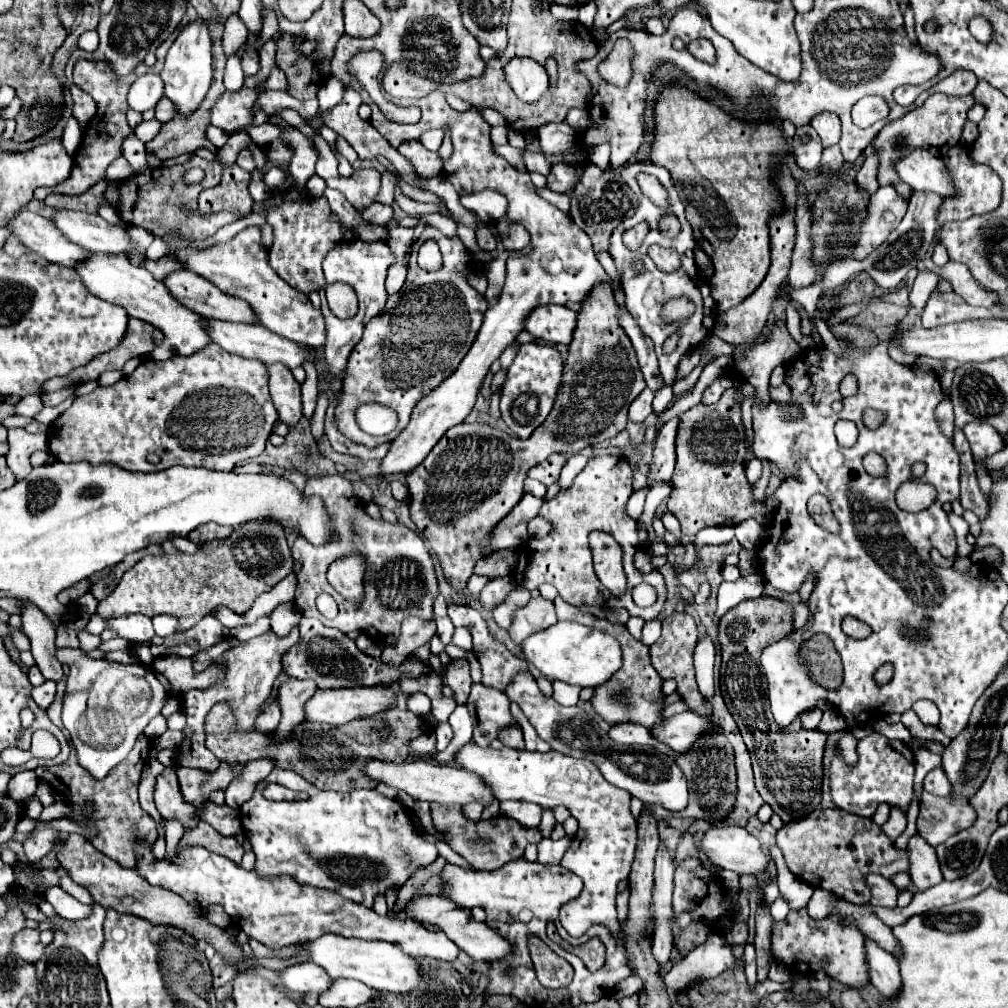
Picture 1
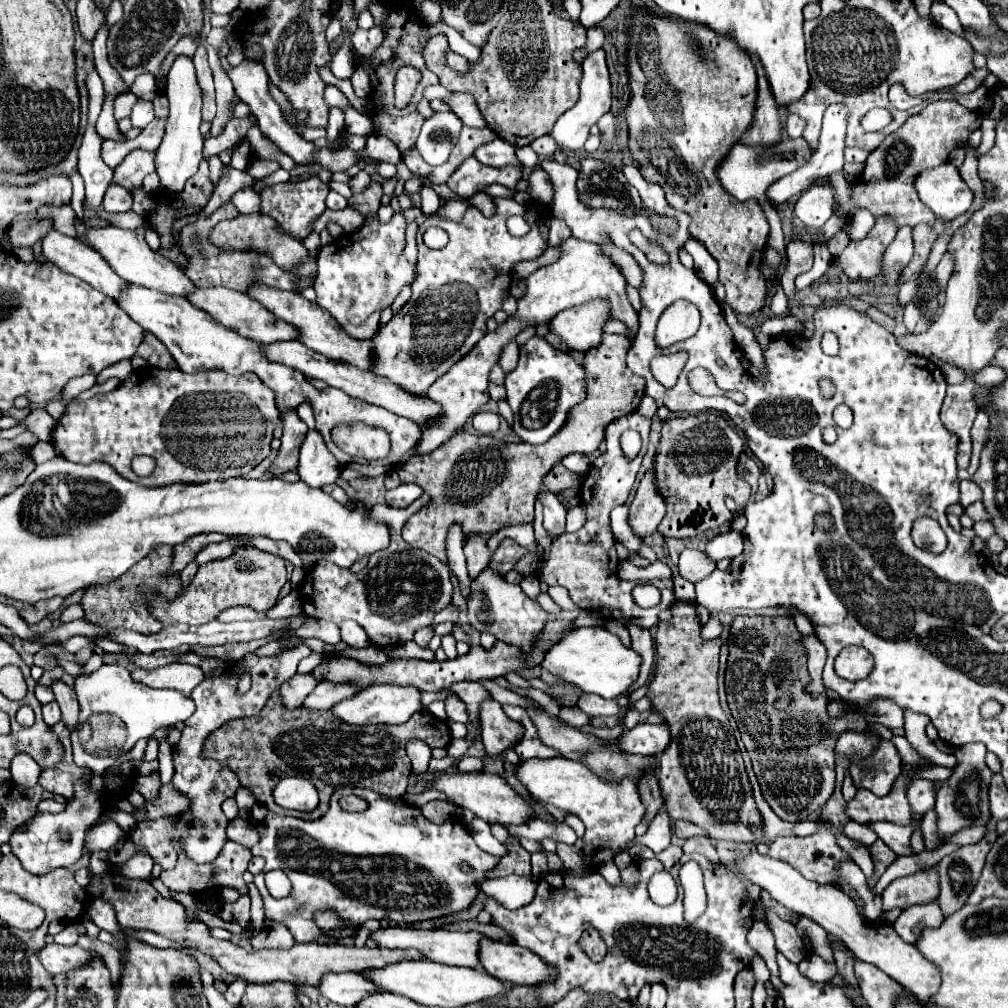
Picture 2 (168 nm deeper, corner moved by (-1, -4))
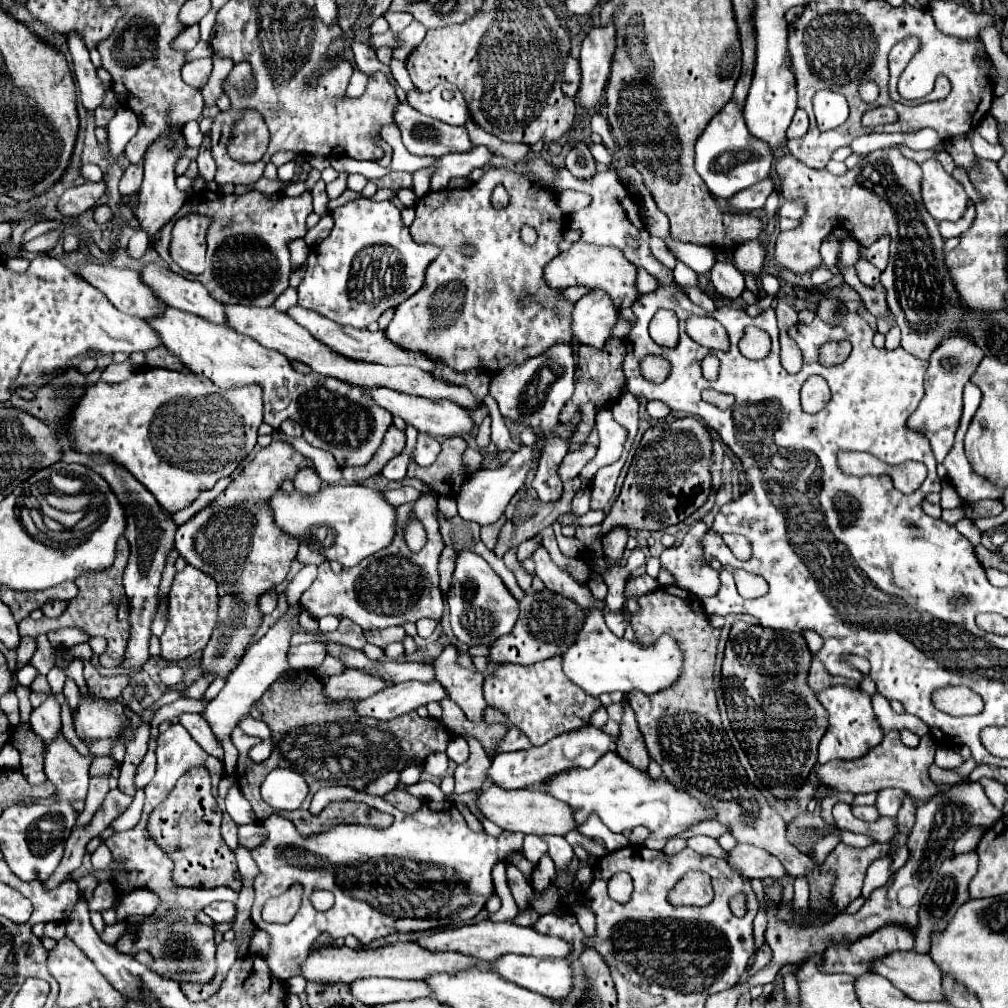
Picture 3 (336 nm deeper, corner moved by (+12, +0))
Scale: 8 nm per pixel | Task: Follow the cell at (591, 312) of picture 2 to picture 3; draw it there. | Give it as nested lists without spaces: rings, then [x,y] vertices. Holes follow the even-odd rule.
[[[591,290],[575,302],[571,332],[577,342],[599,348],[611,336],[611,328],[617,320],[619,310],[613,306],[611,298],[603,290]]]

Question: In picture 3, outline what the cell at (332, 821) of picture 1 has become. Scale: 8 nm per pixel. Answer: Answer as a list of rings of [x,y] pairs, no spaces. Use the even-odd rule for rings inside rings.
[[[325,786],[313,796],[311,812],[319,814],[331,800],[341,798],[353,798],[379,812],[393,814],[395,822],[387,828],[335,824],[323,832],[303,836],[291,820],[271,814],[261,822],[267,830],[265,842],[251,850],[251,856],[261,870],[261,876],[253,880],[255,904],[251,920],[257,928],[271,934],[271,954],[267,964],[279,980],[299,974],[307,950],[313,950],[313,942],[321,932],[329,932],[333,938],[353,934],[367,946],[371,940],[393,932],[433,930],[437,926],[473,918],[493,894],[493,864],[497,860],[509,862],[509,852],[521,852],[523,846],[523,834],[517,832],[503,832],[501,836],[471,832],[453,802],[425,802],[415,814],[405,814],[383,796],[373,796],[353,786]],[[295,882],[305,886],[305,894],[293,922],[263,922],[263,904]],[[315,890],[333,892],[335,904],[327,912],[313,908],[309,896]]]

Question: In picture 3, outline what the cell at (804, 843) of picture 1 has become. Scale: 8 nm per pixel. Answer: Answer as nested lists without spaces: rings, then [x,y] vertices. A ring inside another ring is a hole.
[[[737,844],[731,852],[729,852],[729,860],[733,870],[745,874],[747,878],[759,878],[759,880],[779,880],[783,876],[787,876],[787,870],[783,868],[783,864],[779,862],[777,856],[769,854],[763,848],[757,848],[753,844]]]

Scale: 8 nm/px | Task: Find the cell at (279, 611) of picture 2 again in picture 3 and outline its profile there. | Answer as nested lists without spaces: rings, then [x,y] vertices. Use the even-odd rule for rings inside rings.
[[[309,564],[305,568],[301,568],[301,572],[289,582],[287,590],[285,590],[285,600],[287,604],[293,604],[293,602],[299,602],[301,594],[311,586],[311,582],[315,580],[317,576],[317,566],[315,564]]]

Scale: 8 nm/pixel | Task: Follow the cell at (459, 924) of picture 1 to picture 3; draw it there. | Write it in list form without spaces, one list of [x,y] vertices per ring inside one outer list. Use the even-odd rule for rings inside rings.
[[[503,954],[491,962],[491,972],[521,988],[539,992],[547,998],[563,998],[571,988],[571,964],[563,958],[535,958]]]

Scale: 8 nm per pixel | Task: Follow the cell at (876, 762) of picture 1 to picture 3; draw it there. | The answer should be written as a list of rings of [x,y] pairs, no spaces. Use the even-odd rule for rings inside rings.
[[[851,806],[851,810],[853,810],[853,816],[857,816],[857,818],[861,818],[861,820],[875,820],[875,818],[879,818],[879,812],[877,812],[877,808],[875,806]]]

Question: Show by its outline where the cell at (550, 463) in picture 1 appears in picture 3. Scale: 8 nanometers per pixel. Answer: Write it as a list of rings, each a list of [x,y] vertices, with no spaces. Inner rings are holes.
[[[583,444],[581,448],[575,448],[575,450],[569,450],[567,456],[563,458],[563,462],[559,464],[557,468],[557,474],[563,482],[567,480],[573,480],[581,474],[581,468],[595,456],[597,448],[595,446],[589,446],[589,444]]]

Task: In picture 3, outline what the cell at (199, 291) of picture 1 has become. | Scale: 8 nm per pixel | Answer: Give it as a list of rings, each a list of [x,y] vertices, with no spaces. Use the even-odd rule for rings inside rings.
[[[223,304],[223,310],[225,310],[227,326],[237,330],[239,334],[251,336],[255,342],[263,344],[265,348],[285,354],[289,360],[299,360],[299,362],[311,366],[311,370],[317,374],[333,376],[333,378],[339,378],[343,382],[357,384],[357,386],[387,386],[387,388],[401,390],[405,394],[423,396],[423,398],[445,398],[445,400],[453,400],[455,404],[459,404],[467,410],[473,410],[481,404],[479,400],[475,400],[469,394],[467,388],[437,380],[437,378],[433,378],[431,372],[419,370],[417,366],[381,366],[381,364],[367,364],[367,362],[351,362],[349,358],[343,358],[341,354],[327,350],[327,346],[323,346],[321,342],[315,342],[315,338],[311,338],[311,334],[303,326],[299,326],[295,320],[287,318],[287,314],[277,312],[273,306],[257,308],[257,306],[243,306],[243,304]]]

